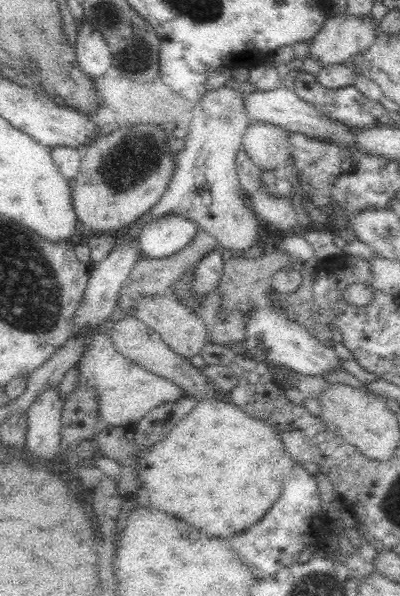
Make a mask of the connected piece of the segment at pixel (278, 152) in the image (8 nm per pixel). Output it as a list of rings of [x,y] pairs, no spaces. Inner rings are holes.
[[[255,123],[248,127],[242,146],[256,166],[281,174],[282,168],[292,158],[292,145],[288,141],[288,135],[275,125]]]

